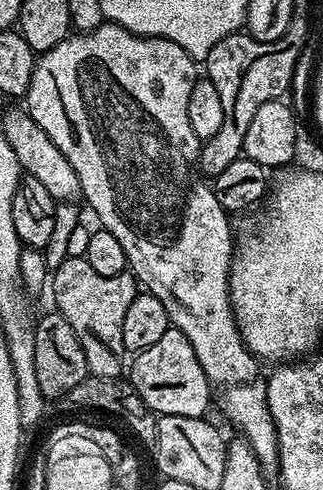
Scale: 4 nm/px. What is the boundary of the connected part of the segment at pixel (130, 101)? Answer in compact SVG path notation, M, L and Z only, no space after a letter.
M104 21L99 27L91 31L67 35L64 41L60 41L60 45L43 51L37 56L32 81L24 96L24 102L26 102L24 107L30 112L32 121L36 121L36 125L40 125L40 129L44 129L44 133L48 133L48 137L52 137L52 145L56 145L56 149L60 149L60 153L64 153L64 157L68 157L68 165L72 165L72 169L76 169L76 177L80 177L80 189L84 203L87 203L94 210L95 217L102 222L99 223L101 230L112 233L112 237L116 237L116 241L120 241L120 245L124 249L129 274L133 275L135 280L149 294L160 297L160 305L164 305L164 309L168 309L170 326L180 329L180 333L184 333L184 337L188 337L188 345L192 345L192 350L196 352L196 361L200 361L200 369L204 369L204 377L208 377L213 406L222 410L223 417L230 419L232 426L242 430L239 431L241 438L246 439L263 471L270 473L278 466L278 434L276 433L276 425L272 421L272 413L268 409L268 393L266 392L268 375L265 370L262 372L263 364L258 356L247 349L246 342L238 332L234 311L230 307L230 265L236 250L235 236L233 234L230 236L231 216L220 205L211 180L202 173L200 140L196 137L196 133L192 133L192 124L188 122L188 97L192 97L192 85L196 85L199 77L199 64L187 51L180 49L180 45L176 45L176 41L168 41L160 37L148 37L147 35L134 35L128 29L120 26L119 23Z

